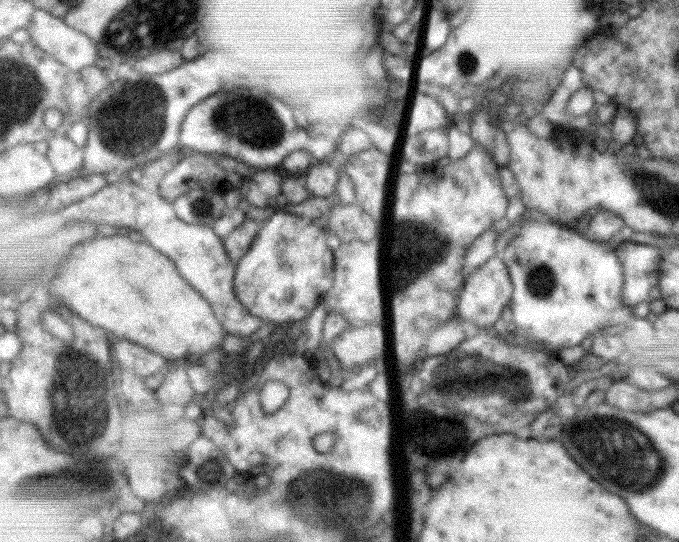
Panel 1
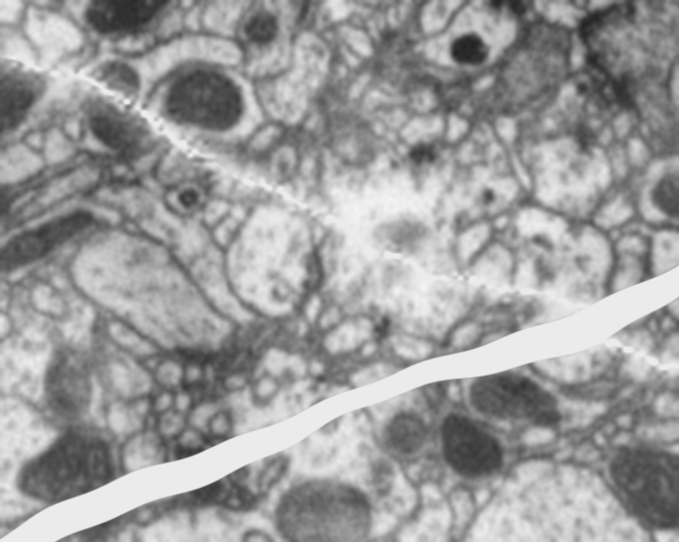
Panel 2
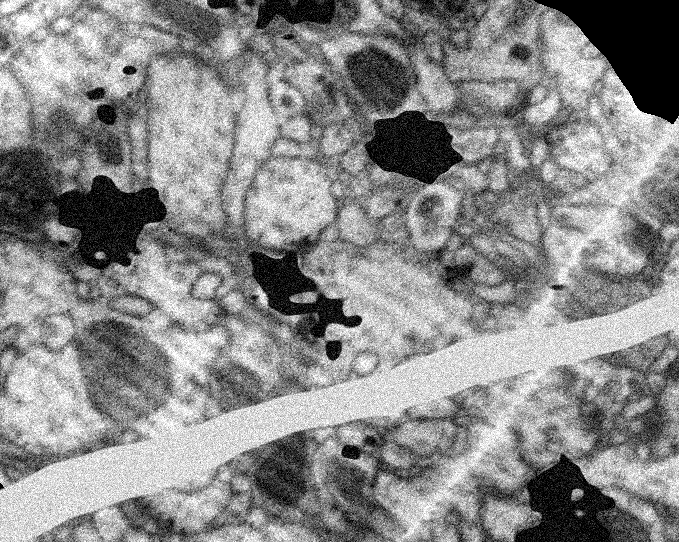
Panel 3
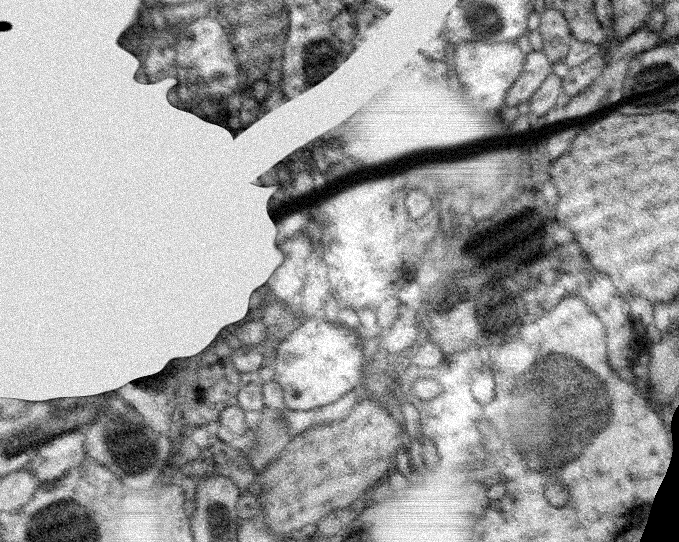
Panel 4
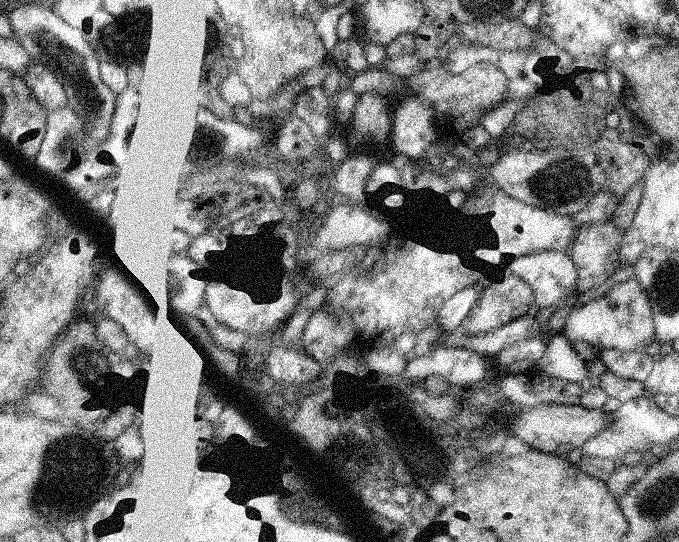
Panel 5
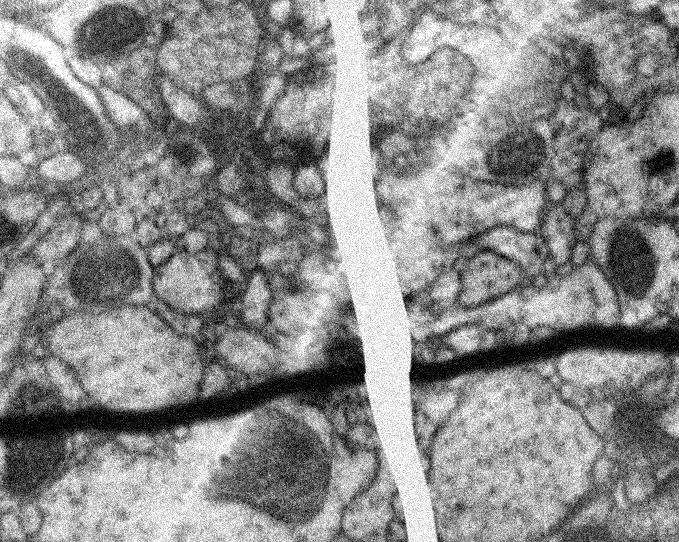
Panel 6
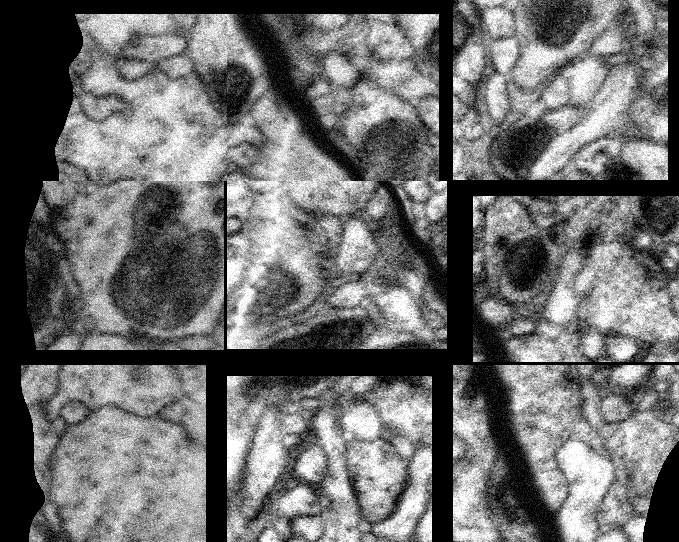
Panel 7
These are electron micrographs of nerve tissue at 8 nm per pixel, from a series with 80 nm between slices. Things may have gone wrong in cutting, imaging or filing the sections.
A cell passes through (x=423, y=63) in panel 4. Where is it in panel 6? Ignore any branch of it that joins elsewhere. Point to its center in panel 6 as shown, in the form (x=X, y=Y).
(x=557, y=227)

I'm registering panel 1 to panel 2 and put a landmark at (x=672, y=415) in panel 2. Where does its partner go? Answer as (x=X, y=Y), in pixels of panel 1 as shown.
(x=644, y=389)

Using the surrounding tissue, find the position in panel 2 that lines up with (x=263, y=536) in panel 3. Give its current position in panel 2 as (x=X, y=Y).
(x=502, y=497)

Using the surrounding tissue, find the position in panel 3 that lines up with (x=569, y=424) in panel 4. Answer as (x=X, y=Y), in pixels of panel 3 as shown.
(x=106, y=372)

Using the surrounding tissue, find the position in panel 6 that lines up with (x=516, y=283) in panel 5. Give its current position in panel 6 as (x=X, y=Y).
(x=497, y=262)

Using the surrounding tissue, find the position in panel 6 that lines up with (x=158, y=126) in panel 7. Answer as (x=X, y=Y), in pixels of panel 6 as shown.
(x=83, y=525)

